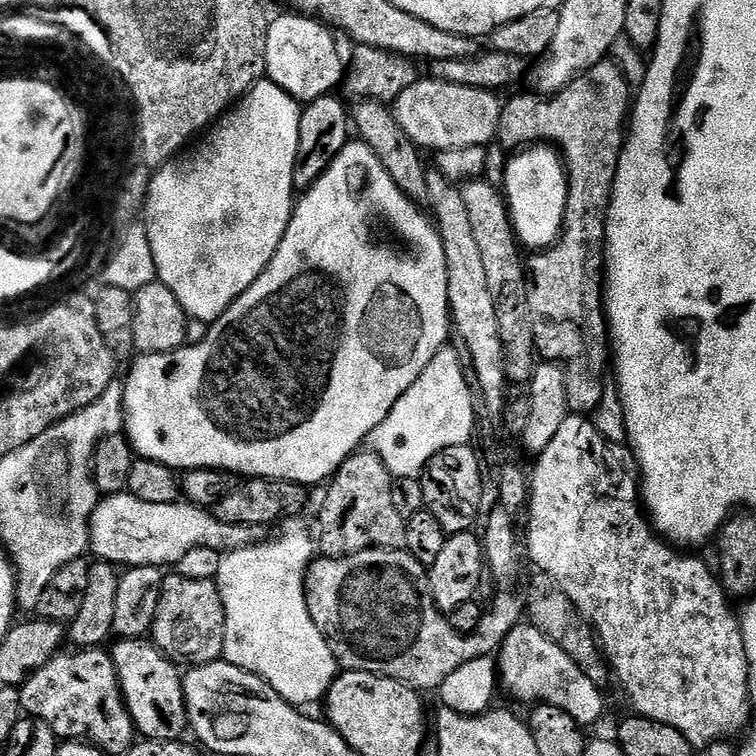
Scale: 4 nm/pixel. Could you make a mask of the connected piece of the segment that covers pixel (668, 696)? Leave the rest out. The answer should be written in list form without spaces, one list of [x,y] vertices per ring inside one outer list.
[[[580,414],[569,415],[566,422],[554,434],[554,442],[546,446],[535,457],[536,465],[532,468],[532,476],[527,481],[526,513],[528,512],[528,556],[537,564],[539,571],[553,580],[570,598],[570,602],[580,611],[581,616],[590,625],[600,647],[600,651],[611,671],[614,680],[620,683],[626,699],[632,703],[631,711],[648,720],[657,720],[666,726],[674,726],[690,742],[693,749],[699,750],[710,746],[716,740],[728,740],[743,733],[749,727],[748,715],[754,708],[753,701],[748,698],[748,659],[744,647],[744,635],[740,633],[740,620],[732,613],[729,597],[717,573],[712,572],[696,556],[683,556],[669,541],[665,540],[652,527],[645,509],[642,507],[642,485],[638,479],[638,465],[627,451],[623,452],[616,444],[611,444],[594,425],[591,419]]]

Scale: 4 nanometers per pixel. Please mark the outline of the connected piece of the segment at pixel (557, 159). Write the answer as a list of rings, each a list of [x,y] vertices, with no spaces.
[[[532,146],[517,151],[513,156],[516,157],[504,168],[502,192],[516,239],[525,249],[551,248],[560,238],[568,205],[568,174],[564,170],[563,159],[548,146]]]

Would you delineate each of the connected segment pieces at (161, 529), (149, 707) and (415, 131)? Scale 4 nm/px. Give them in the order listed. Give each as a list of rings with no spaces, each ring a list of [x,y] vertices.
[[[127,490],[114,496],[104,496],[97,504],[88,526],[91,555],[96,555],[97,561],[125,569],[154,566],[164,570],[167,564],[168,567],[175,566],[178,558],[184,557],[190,550],[209,548],[223,554],[235,548],[248,548],[251,544],[261,543],[265,539],[264,534],[264,528],[222,523],[195,504],[142,502],[142,498]]]
[[[117,639],[115,643],[110,648],[112,666],[133,729],[145,740],[181,739],[189,727],[181,669],[166,659],[147,639]]]
[[[435,78],[427,79],[417,79],[394,105],[398,126],[406,130],[417,148],[429,148],[432,154],[439,154],[463,148],[484,148],[495,141],[502,107],[497,93],[470,86],[454,86]]]

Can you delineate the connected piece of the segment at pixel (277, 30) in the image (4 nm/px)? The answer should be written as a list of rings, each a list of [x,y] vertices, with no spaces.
[[[295,15],[269,25],[267,32],[267,66],[265,73],[272,83],[294,100],[308,103],[333,93],[344,79],[345,57],[340,57],[331,29],[322,24],[302,26]]]

